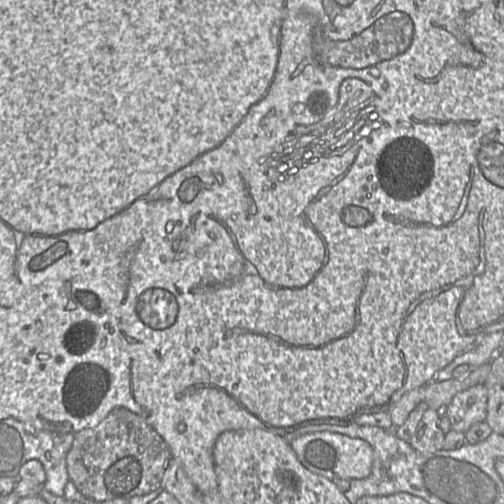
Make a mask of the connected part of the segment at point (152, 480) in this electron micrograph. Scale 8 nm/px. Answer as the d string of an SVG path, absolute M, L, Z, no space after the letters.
M118 407L96 427L75 434L66 457L70 480L87 498L102 502L131 499L163 489L163 476L172 458L164 439L141 416Z

